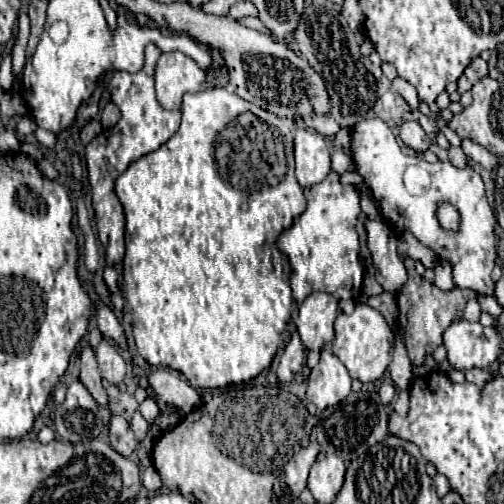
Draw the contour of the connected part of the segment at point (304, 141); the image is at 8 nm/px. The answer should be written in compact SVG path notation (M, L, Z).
M298 129L294 135L296 179L302 187L320 183L330 173L330 149L316 131Z

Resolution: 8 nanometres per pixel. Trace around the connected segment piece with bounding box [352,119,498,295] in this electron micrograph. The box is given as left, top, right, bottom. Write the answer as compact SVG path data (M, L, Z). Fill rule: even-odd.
M366 119L354 125L352 155L358 173L372 189L384 221L396 235L410 231L420 243L434 249L438 259L450 261L456 287L494 295L490 273L498 257L494 235L496 219L484 195L484 183L470 165L466 169L456 169L450 161L428 163L420 161L416 155L404 155L392 129L382 119ZM440 203L456 205L460 213L460 225L456 231L444 231L438 223L436 209Z

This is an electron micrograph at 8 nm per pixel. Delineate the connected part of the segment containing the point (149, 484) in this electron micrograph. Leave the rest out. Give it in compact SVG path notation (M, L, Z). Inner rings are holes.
M146 467L144 475L142 475L142 481L144 481L144 487L148 491L160 491L160 487L162 487L160 475L158 475L158 471L154 467Z

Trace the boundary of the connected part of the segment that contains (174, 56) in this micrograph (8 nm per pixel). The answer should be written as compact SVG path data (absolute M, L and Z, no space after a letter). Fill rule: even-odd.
M162 53L156 63L156 97L164 109L180 109L184 93L196 93L204 83L204 71L184 53Z

